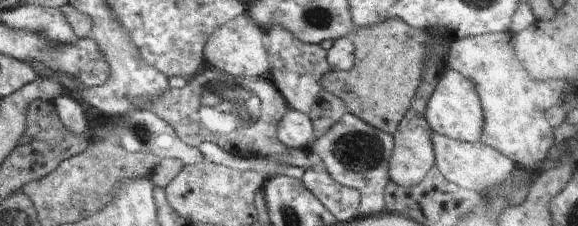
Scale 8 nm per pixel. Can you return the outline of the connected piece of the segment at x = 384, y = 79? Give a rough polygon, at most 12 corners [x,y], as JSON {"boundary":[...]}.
{"boundary":[[400,18],[354,31],[354,67],[321,86],[393,134],[433,37]]}

